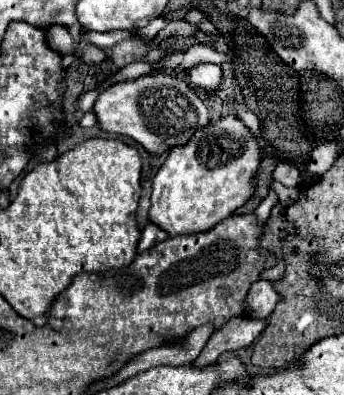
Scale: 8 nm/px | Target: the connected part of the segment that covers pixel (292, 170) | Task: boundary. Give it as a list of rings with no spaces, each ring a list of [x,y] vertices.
[[[276,161],[274,163],[272,177],[276,181],[280,181],[282,185],[286,185],[286,187],[298,187],[298,183],[300,183],[300,171],[294,165],[282,163],[282,161]]]

